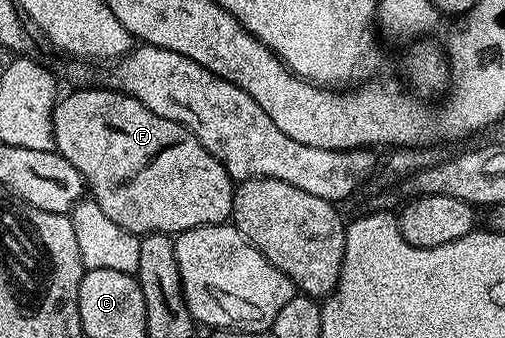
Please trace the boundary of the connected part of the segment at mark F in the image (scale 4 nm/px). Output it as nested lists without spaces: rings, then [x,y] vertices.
[[[93,87],[90,91],[73,91],[66,99],[65,96],[58,98],[53,107],[54,148],[58,155],[62,155],[67,161],[71,161],[71,165],[75,165],[75,169],[79,169],[79,173],[85,178],[88,194],[97,202],[99,209],[103,209],[103,213],[122,229],[138,237],[146,235],[173,237],[180,232],[191,230],[193,227],[224,224],[233,214],[235,180],[223,169],[219,160],[211,157],[211,153],[207,153],[207,149],[203,149],[203,145],[183,125],[179,125],[167,117],[159,117],[159,113],[151,113],[151,109],[147,109],[147,105],[143,105],[138,99],[125,94],[123,91],[108,90],[100,91],[99,88]]]

